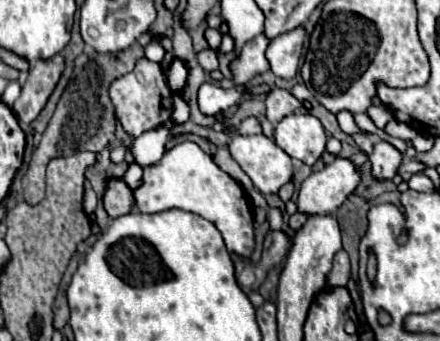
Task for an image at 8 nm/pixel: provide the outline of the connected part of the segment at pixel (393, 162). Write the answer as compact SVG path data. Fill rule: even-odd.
M376 142L374 152L370 154L372 176L380 182L392 180L398 174L398 166L402 162L402 154L388 142Z

